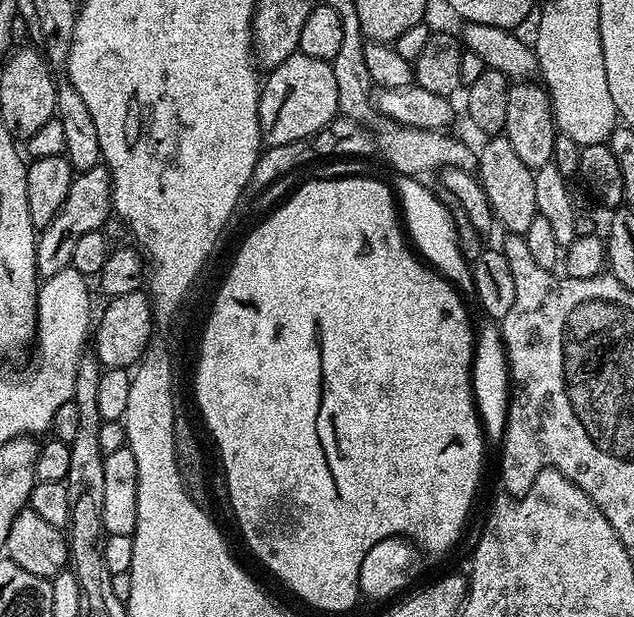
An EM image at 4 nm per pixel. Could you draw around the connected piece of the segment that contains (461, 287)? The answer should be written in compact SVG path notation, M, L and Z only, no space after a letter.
M412 176L396 178L394 190L402 211L404 226L415 249L438 271L452 283L465 297L473 297L476 287L473 284L471 265L457 246L456 227L449 212L437 199L435 191L426 188L421 179Z

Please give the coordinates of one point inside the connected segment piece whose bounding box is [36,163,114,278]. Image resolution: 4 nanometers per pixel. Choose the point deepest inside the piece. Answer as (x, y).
(88, 203)

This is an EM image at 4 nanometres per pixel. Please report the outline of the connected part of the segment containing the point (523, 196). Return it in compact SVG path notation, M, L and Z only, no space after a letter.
M496 134L485 140L488 141L478 148L474 172L480 181L482 190L486 190L492 219L499 227L501 224L505 228L503 230L505 233L524 234L530 230L530 224L538 215L534 202L536 173L518 158L517 151L504 134Z

